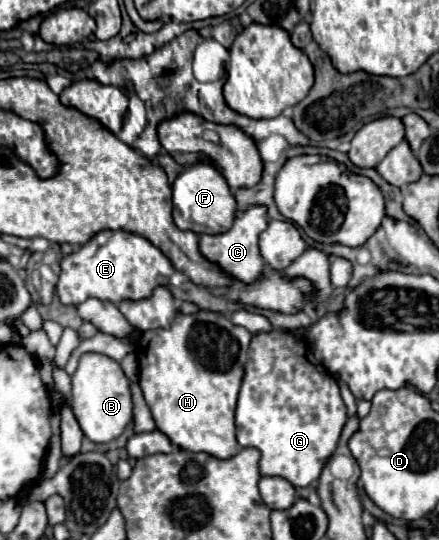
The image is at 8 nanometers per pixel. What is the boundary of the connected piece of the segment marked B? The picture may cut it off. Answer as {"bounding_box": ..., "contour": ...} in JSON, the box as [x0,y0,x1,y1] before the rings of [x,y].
{"bounding_box":[72,353,132,443],"contour":[[[84,353],[78,369],[72,375],[72,411],[80,423],[82,433],[94,443],[108,443],[122,435],[132,421],[132,393],[130,383],[114,359],[100,353]]]}

